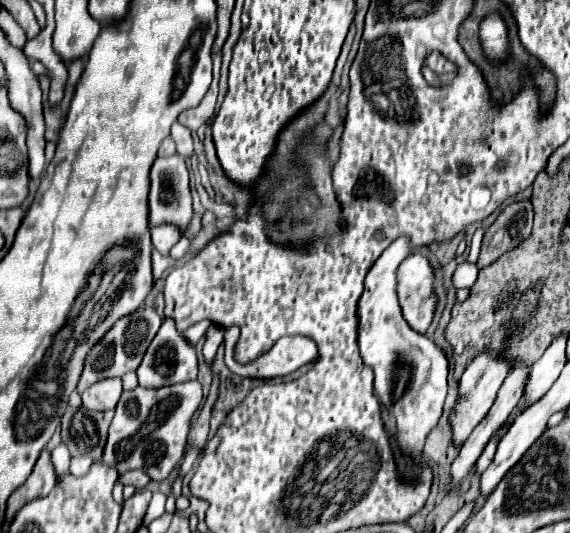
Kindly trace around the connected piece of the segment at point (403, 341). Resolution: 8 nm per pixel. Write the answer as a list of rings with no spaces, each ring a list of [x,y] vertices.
[[[397,238],[373,264],[365,278],[365,292],[359,300],[359,348],[361,348],[361,358],[365,364],[369,364],[375,370],[375,394],[381,400],[381,404],[391,412],[397,420],[397,434],[395,440],[403,452],[409,452],[413,458],[421,458],[423,444],[431,428],[437,426],[441,412],[443,412],[443,402],[447,396],[447,376],[449,376],[449,360],[445,352],[427,336],[415,332],[403,318],[401,306],[397,300],[397,268],[401,266],[401,260],[405,256],[411,256],[413,248],[409,240]]]

